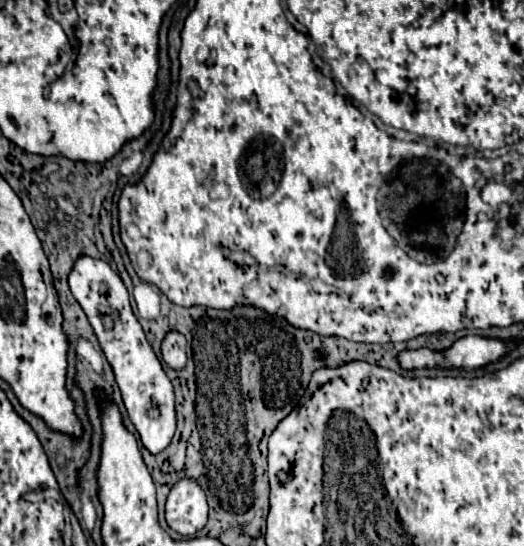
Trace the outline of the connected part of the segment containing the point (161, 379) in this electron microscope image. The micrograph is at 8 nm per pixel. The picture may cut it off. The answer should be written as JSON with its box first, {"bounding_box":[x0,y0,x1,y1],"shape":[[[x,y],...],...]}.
{"bounding_box":[69,257,177,455],"shape":[[[81,257],[69,275],[69,287],[83,307],[95,331],[95,337],[115,373],[115,381],[119,385],[129,419],[135,425],[143,447],[153,455],[161,453],[171,443],[177,427],[175,393],[163,369],[163,363],[155,355],[151,343],[147,341],[139,321],[131,311],[129,293],[121,277],[105,261]]]}

